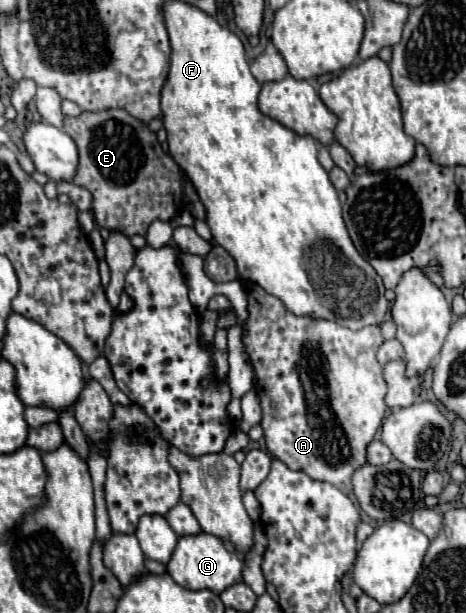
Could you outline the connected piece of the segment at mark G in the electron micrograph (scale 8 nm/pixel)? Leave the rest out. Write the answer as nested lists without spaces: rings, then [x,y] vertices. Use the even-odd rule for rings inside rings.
[[[206,532],[180,536],[178,544],[172,552],[172,558],[166,564],[166,570],[168,570],[168,574],[172,576],[172,580],[176,584],[180,584],[188,590],[208,588],[216,594],[220,594],[224,588],[228,588],[228,586],[242,580],[242,560],[238,558],[238,554],[228,552],[218,536],[206,534]]]

